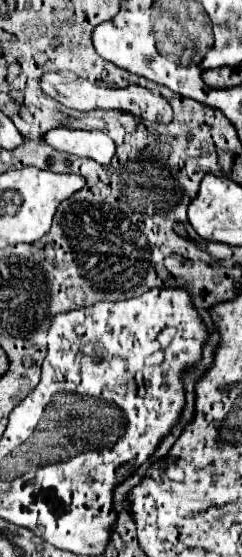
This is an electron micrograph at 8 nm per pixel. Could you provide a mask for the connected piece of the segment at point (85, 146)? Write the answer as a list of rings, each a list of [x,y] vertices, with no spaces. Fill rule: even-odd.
[[[55,128],[45,134],[45,142],[57,152],[67,152],[91,158],[99,164],[109,164],[115,156],[115,142],[105,132],[87,132],[71,128]]]

